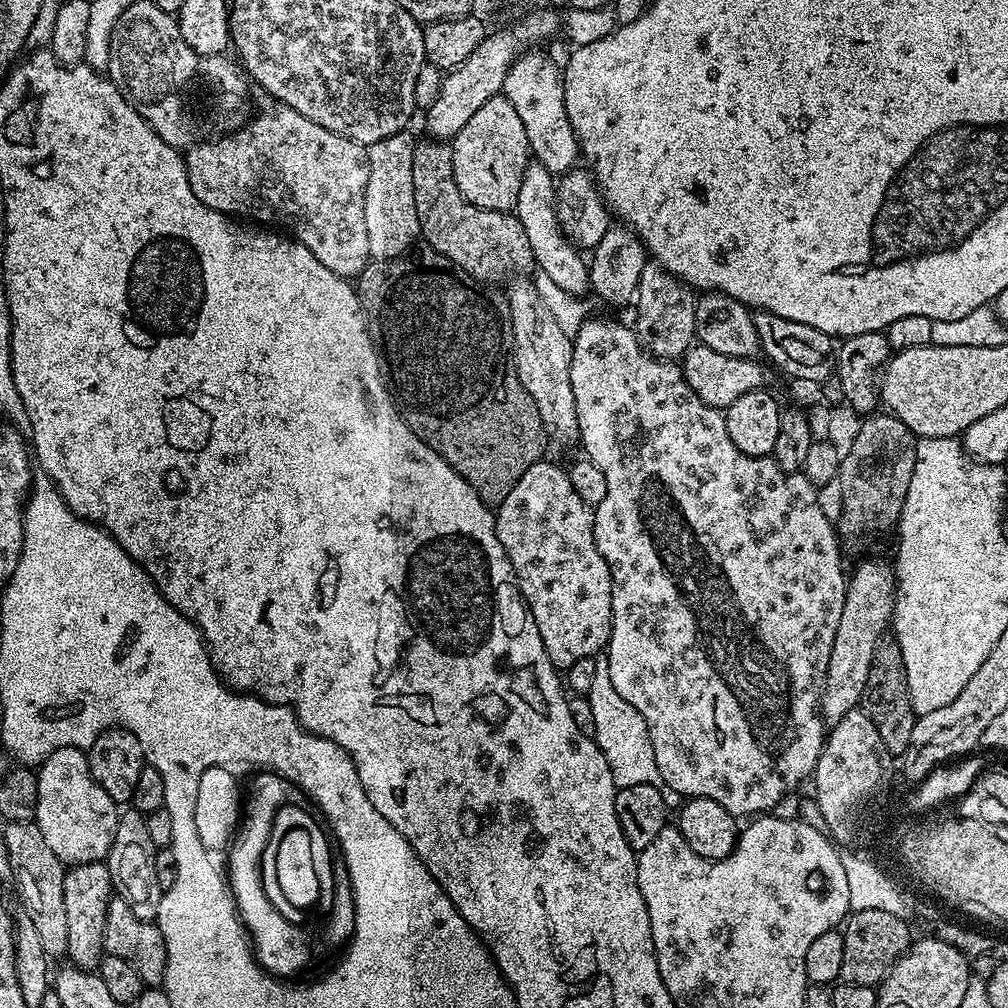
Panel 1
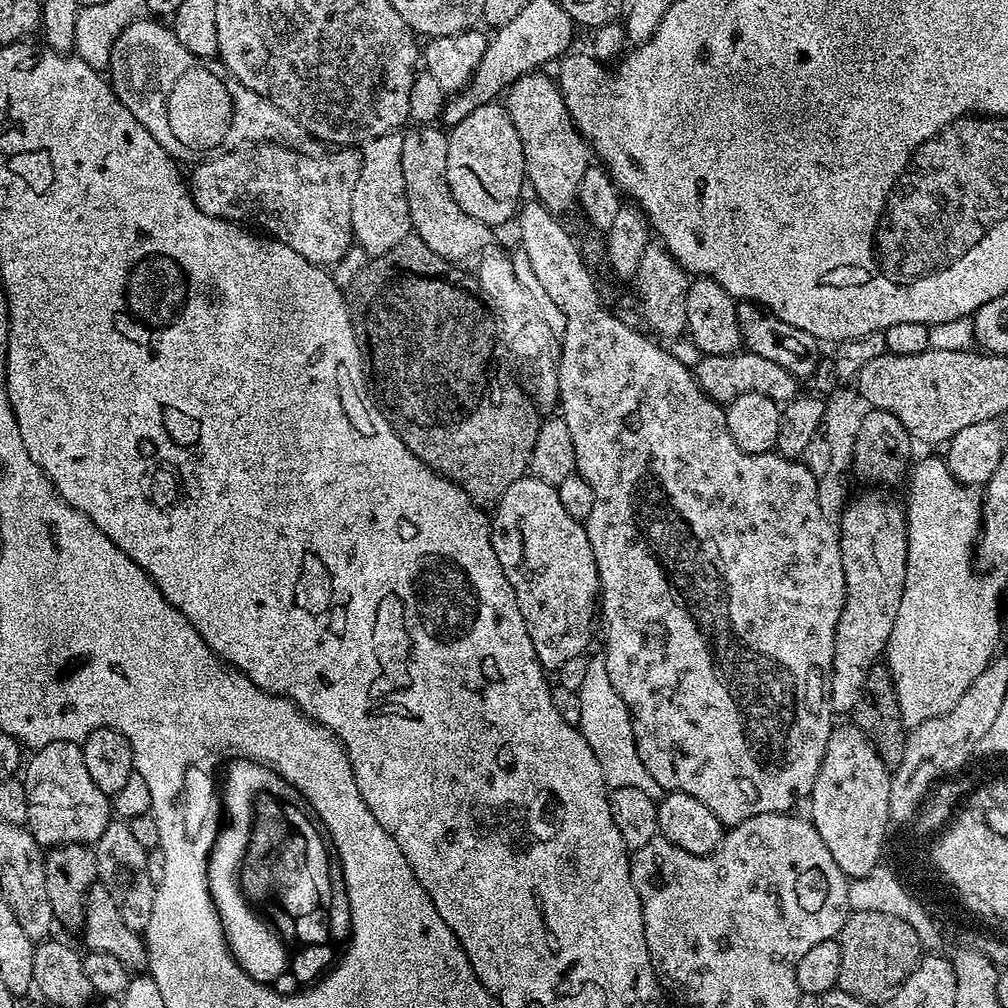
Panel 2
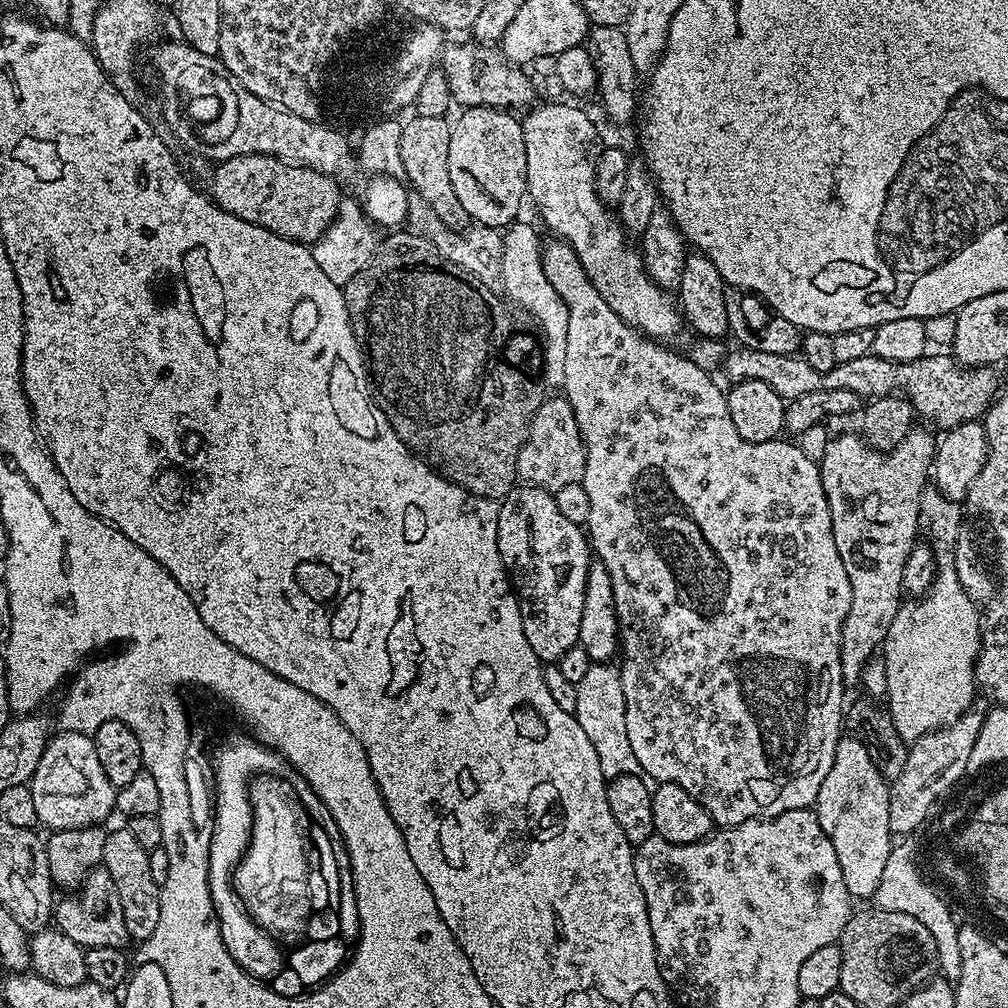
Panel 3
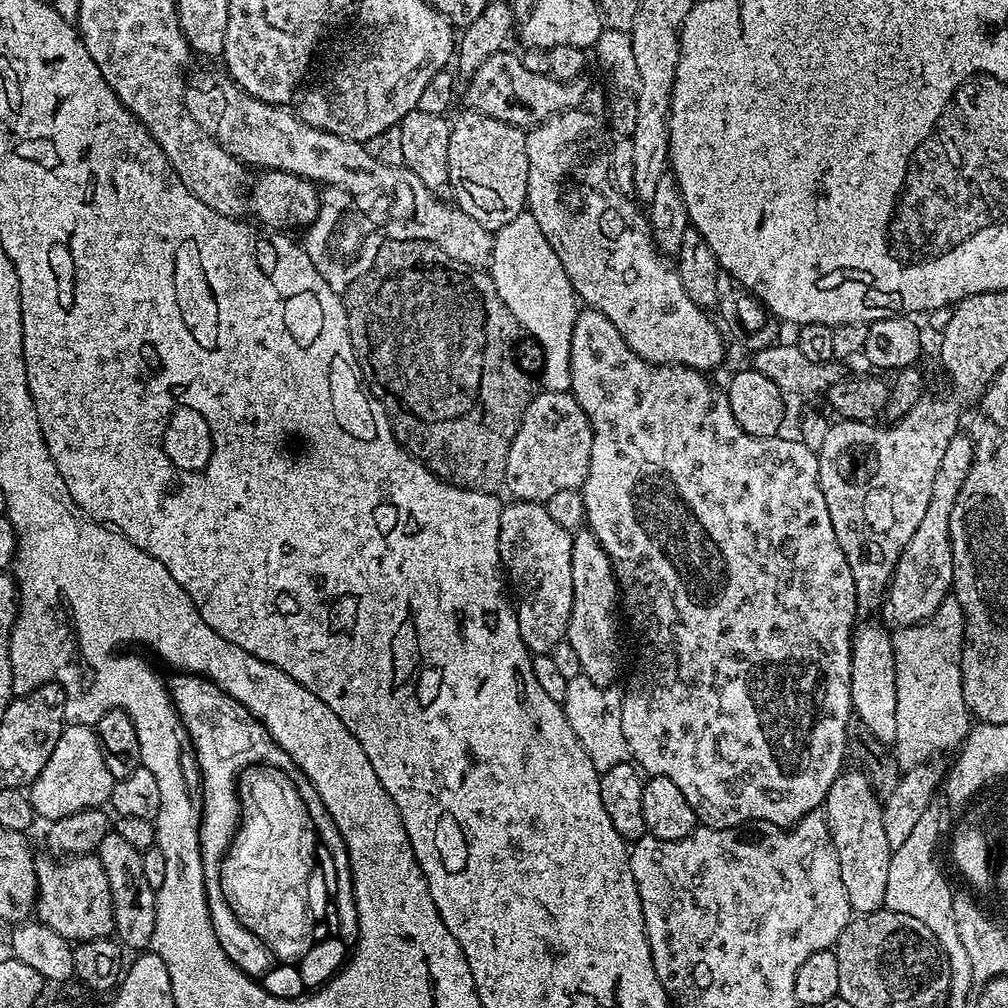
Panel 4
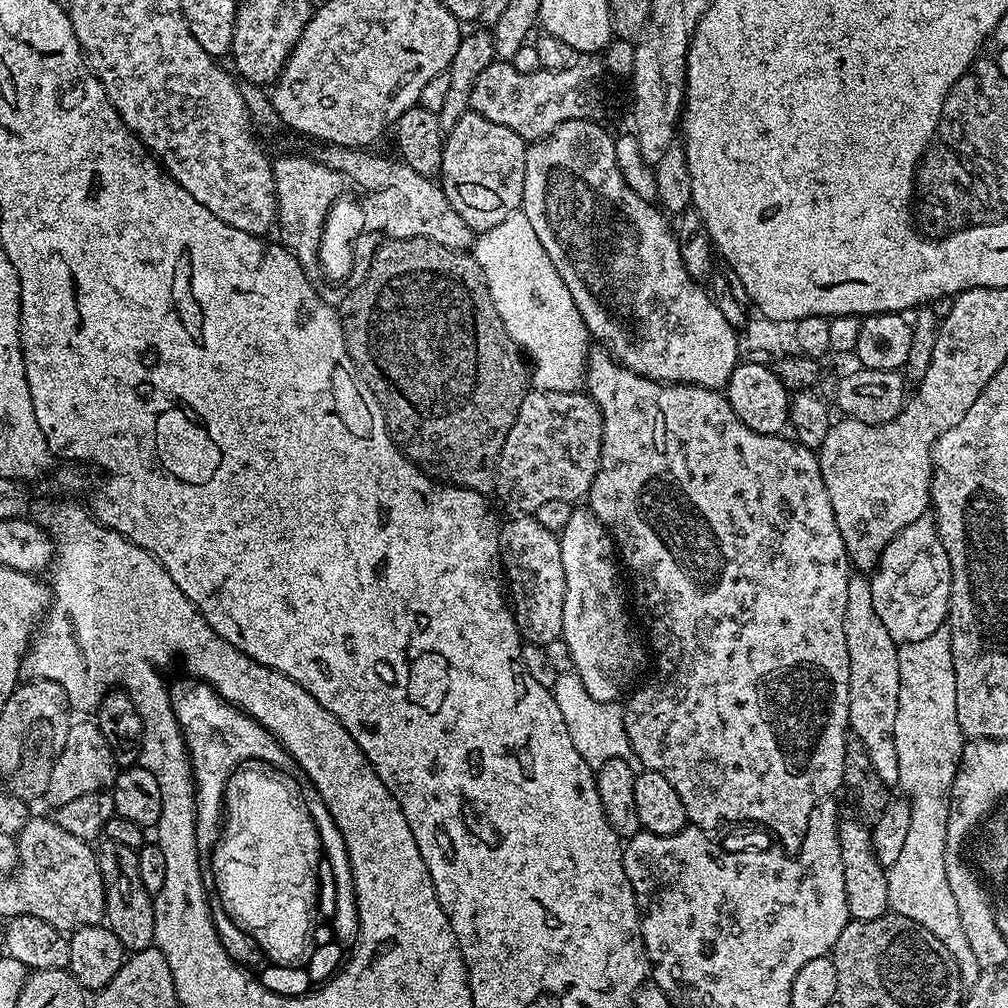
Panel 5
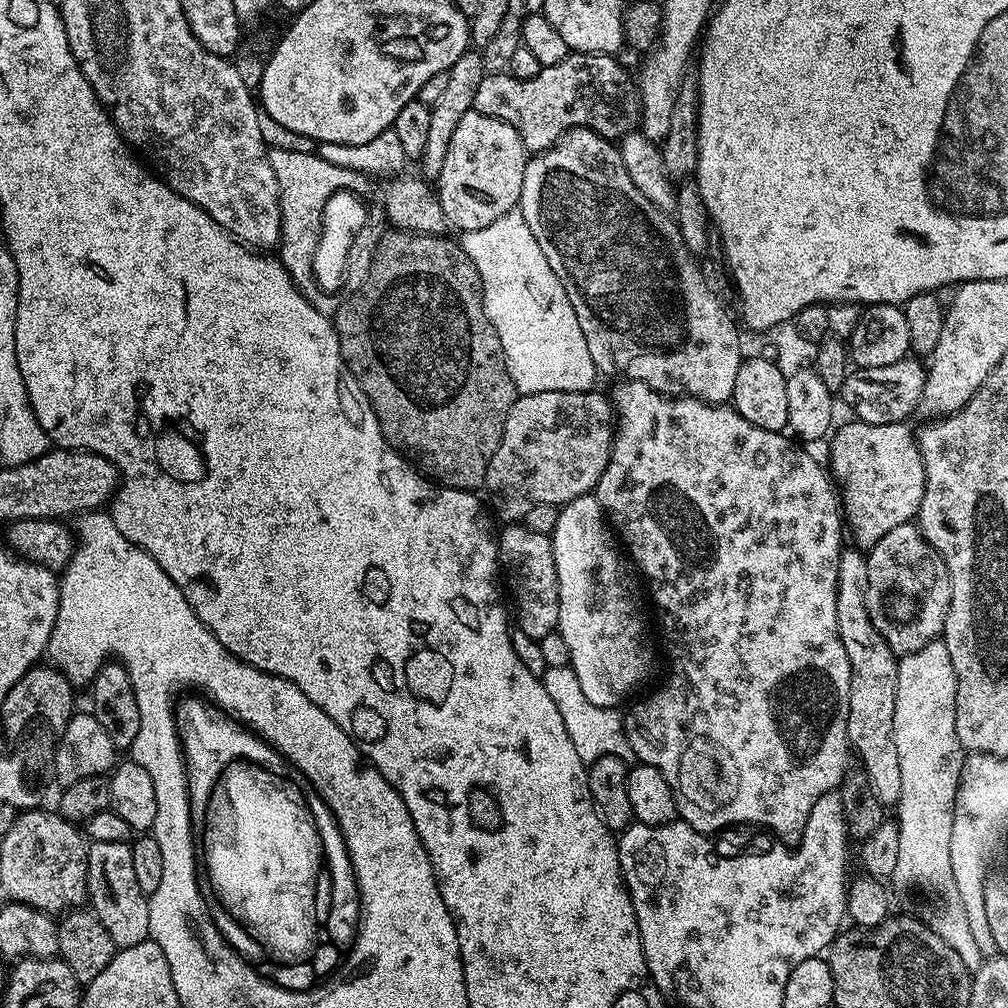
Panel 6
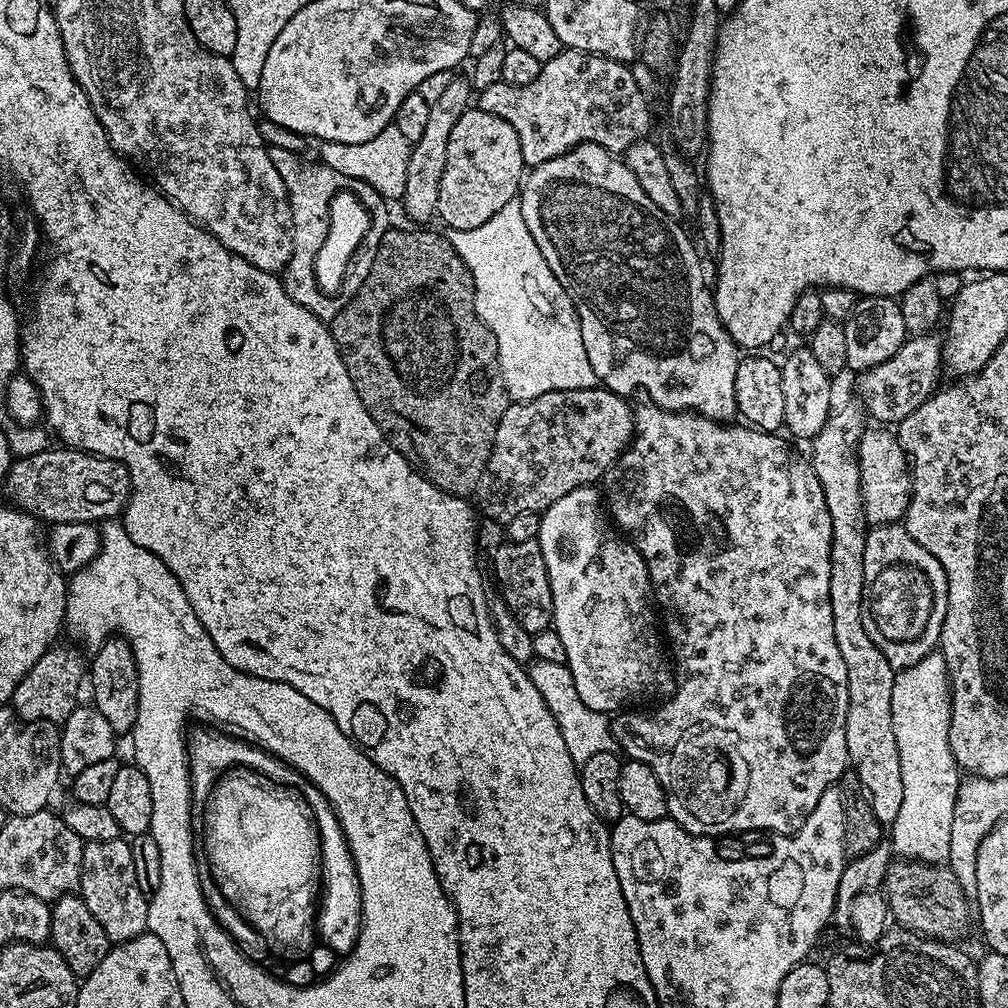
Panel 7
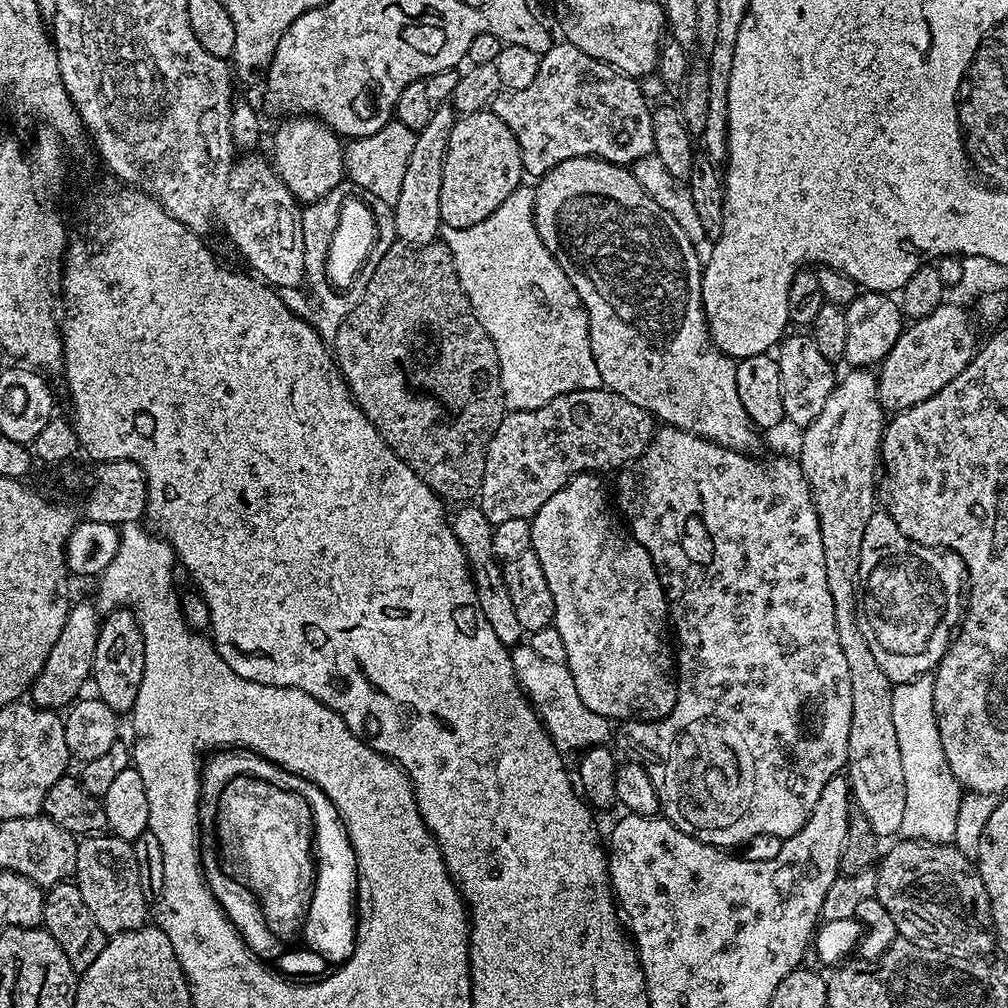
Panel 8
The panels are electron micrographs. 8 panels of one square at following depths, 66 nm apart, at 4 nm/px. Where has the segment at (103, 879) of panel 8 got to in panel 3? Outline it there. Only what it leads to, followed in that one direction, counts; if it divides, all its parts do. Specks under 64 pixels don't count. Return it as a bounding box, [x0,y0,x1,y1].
[104,826,160,942]

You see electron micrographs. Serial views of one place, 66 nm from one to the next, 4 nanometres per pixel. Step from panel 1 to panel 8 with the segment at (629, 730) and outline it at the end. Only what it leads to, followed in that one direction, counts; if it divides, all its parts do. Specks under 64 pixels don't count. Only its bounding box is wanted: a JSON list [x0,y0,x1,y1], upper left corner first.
[511,646,613,754]

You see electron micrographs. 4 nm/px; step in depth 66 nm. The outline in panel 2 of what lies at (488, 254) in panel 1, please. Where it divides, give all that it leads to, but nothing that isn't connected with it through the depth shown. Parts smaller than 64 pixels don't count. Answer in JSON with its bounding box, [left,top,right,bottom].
[402,126,482,262]

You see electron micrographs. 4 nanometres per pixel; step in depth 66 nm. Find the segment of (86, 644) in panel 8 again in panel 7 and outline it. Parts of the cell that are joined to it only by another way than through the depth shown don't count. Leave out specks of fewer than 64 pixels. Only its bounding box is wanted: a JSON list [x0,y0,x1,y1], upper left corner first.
[10,645,87,724]

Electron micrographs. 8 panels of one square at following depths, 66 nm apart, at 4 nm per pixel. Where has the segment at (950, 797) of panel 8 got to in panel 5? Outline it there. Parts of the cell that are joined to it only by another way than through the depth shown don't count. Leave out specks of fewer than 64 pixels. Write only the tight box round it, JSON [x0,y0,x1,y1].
[886,630,982,986]

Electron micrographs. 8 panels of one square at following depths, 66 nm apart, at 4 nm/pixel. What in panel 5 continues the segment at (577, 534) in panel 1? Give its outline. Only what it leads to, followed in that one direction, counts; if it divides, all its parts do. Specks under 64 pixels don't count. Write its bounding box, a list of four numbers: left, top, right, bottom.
[500,514,566,644]

